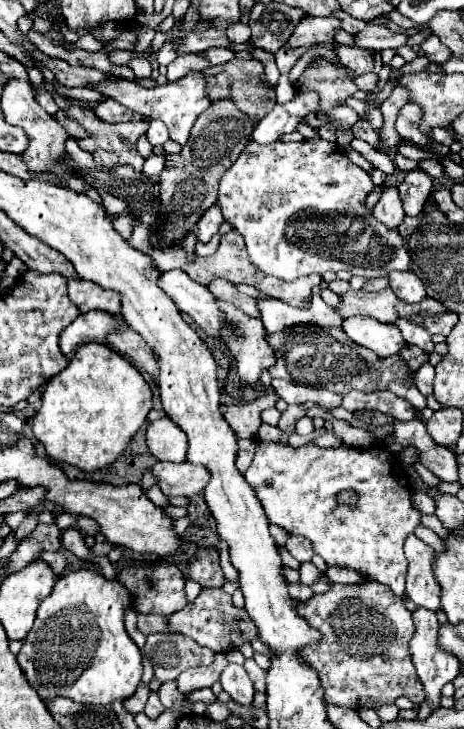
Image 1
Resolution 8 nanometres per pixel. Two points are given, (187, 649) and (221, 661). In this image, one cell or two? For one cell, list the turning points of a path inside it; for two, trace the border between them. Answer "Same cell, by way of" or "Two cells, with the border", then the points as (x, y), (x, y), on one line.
Two cells, with the border (176, 681), (176, 679), (180, 677), (180, 675), (184, 673), (186, 669), (194, 668), (197, 666), (210, 666), (214, 662), (214, 653)

